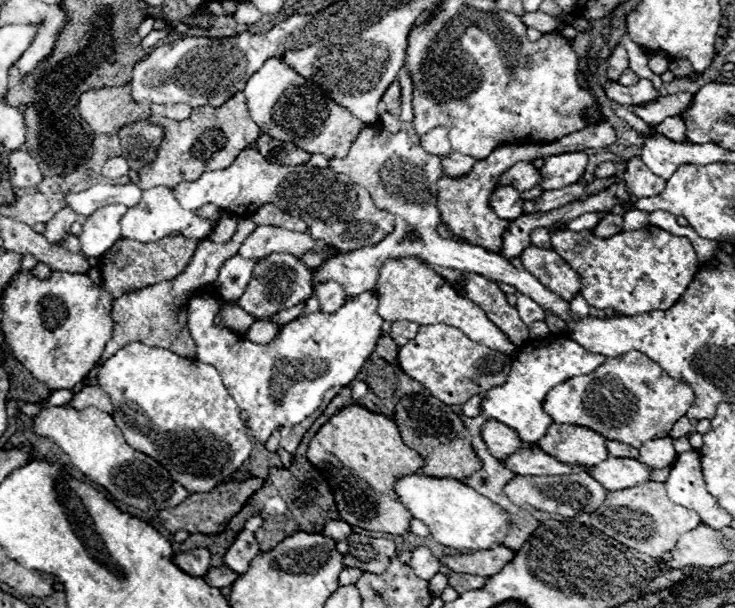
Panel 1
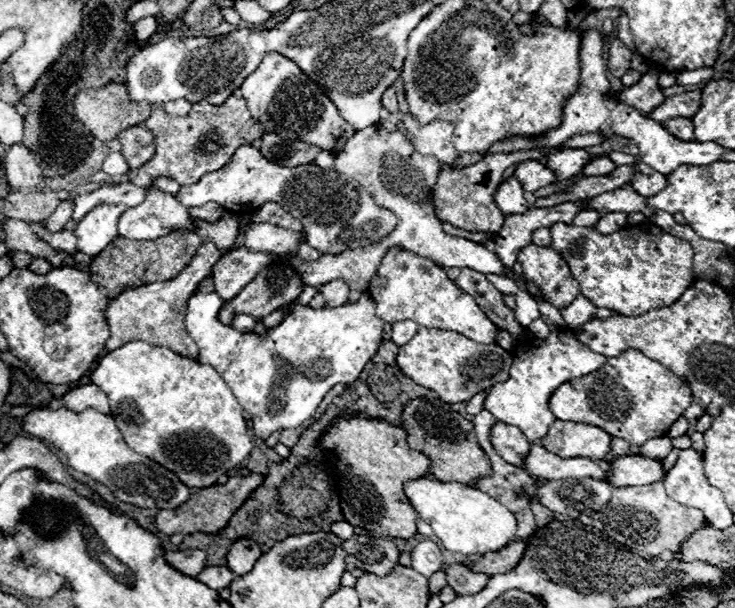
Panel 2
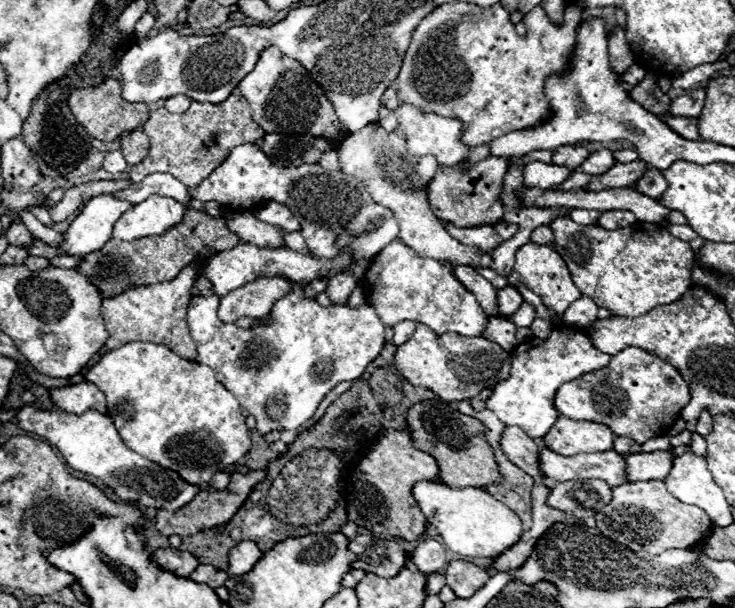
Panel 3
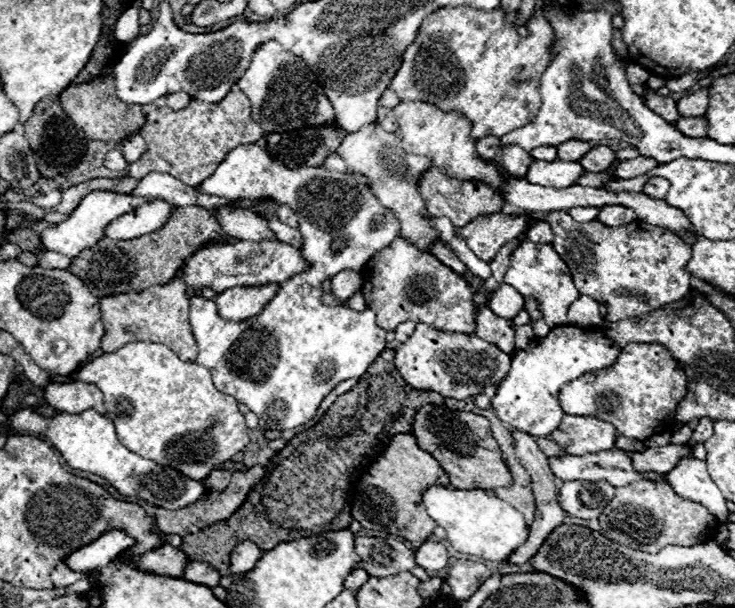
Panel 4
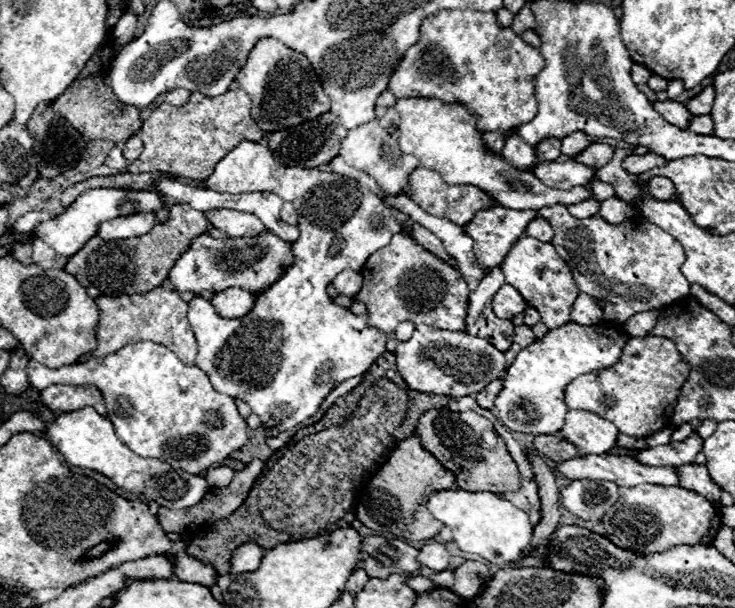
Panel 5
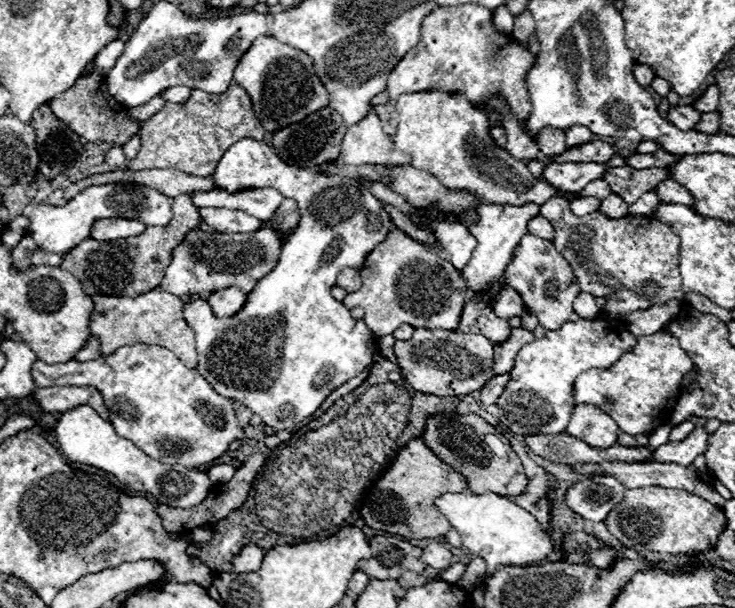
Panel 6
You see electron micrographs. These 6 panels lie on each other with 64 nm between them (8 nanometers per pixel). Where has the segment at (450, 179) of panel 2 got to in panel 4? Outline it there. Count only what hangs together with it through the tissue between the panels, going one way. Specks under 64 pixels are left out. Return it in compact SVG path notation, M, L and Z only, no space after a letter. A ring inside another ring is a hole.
M430 168L426 170L420 180L418 180L418 192L424 200L424 206L428 210L430 216L440 218L446 216L452 220L454 226L466 226L468 222L472 222L476 216L480 214L494 214L500 212L504 206L504 200L500 198L498 192L494 192L490 186L486 184L476 184L476 182L466 182L466 180L450 180L446 178L438 168Z

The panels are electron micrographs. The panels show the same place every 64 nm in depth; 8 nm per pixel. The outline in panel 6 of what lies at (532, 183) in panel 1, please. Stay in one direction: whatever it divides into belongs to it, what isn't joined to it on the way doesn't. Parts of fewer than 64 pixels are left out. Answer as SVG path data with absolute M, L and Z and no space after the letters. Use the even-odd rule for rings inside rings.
M616 152L614 158L608 160L608 164L556 164L556 162L548 162L548 166L544 170L544 178L556 188L564 188L568 192L578 192L588 182L602 178L608 168L624 166L624 160L626 158Z

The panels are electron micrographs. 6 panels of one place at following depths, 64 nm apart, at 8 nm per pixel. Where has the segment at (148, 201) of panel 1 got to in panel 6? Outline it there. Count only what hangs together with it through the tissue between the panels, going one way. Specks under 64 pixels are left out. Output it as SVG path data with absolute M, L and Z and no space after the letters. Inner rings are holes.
M125 218L100 219L90 232L90 238L94 240L118 240L128 236L138 236L146 230L146 226L140 220L128 220Z

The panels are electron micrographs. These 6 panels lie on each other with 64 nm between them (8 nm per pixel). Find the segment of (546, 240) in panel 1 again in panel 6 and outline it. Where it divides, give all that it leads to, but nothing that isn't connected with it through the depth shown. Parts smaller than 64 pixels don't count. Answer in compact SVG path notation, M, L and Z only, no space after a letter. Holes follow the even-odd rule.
M536 216L536 220L530 220L528 232L534 234L534 236L538 236L538 238L544 238L544 240L552 240L554 238L552 222L546 220L544 216Z

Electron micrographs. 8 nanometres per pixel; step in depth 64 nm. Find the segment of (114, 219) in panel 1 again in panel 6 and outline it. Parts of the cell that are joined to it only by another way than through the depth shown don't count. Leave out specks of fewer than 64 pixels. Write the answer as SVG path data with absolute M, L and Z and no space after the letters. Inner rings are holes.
M104 184L104 186L90 186L82 192L78 192L72 200L68 200L64 206L52 206L52 204L38 204L32 202L22 212L26 218L30 218L30 226L26 230L28 236L32 236L34 244L38 248L44 248L52 254L66 254L70 248L80 244L90 236L90 228L100 218L128 218L128 220L142 220L148 226L164 226L172 220L172 198L142 186L142 184Z

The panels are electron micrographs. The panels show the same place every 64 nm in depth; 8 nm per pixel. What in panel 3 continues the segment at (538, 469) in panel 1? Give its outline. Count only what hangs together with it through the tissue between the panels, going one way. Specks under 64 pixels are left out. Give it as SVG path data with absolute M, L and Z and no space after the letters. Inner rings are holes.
M540 448L542 470L548 478L558 482L566 480L604 480L610 486L626 484L626 460L624 456L612 452L580 454L580 456L560 456L552 450Z

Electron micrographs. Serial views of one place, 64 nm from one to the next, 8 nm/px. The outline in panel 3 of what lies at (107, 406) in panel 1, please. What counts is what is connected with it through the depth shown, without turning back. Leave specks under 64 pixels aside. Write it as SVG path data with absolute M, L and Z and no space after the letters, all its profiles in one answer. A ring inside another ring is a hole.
M80 382L74 386L50 388L50 400L66 412L82 414L86 410L98 410L102 414L108 412L106 396L90 382Z

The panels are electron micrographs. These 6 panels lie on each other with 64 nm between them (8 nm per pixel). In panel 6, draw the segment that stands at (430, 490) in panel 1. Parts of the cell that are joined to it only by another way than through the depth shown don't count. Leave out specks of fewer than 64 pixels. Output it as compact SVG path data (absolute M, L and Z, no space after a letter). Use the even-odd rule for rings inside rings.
M470 490L452 492L440 496L436 502L438 510L448 518L452 528L456 528L462 536L464 548L472 554L482 556L492 570L500 570L504 566L528 566L546 560L556 544L550 534L536 522L536 518L514 504L512 500L498 494L474 494Z

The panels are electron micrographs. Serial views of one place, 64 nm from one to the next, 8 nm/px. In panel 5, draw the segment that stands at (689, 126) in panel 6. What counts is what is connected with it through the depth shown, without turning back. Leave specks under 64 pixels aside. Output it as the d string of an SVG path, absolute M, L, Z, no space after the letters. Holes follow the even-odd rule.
M666 100L666 102L654 102L656 112L660 112L664 116L666 122L678 126L680 130L684 130L688 126L688 122L692 120L692 116L688 116L688 110L684 108L684 104L678 104L674 100Z

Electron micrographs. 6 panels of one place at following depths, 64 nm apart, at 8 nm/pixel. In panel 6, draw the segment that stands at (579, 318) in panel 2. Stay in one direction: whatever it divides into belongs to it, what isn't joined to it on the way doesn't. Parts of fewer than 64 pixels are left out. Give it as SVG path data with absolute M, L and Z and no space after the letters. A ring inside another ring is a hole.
M580 292L578 298L574 300L574 312L576 312L580 318L598 318L602 310L596 306L594 296Z

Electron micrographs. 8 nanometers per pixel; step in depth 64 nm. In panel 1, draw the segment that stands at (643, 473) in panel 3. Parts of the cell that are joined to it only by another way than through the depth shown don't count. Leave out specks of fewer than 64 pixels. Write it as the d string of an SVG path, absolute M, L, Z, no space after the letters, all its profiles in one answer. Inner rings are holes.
M608 458L604 464L598 464L592 472L592 476L602 482L610 492L632 488L650 482L650 474L654 468L648 468L648 464L640 464L640 460L616 460Z

